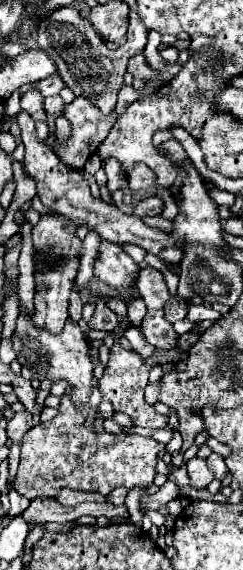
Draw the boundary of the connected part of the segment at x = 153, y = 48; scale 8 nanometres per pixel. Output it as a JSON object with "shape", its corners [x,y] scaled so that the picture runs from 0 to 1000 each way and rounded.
{"shape":[[[609,54],[609,72],[593,86],[605,111],[634,121],[675,123],[695,112],[663,100],[650,81],[663,75],[663,60],[646,54]]]}

